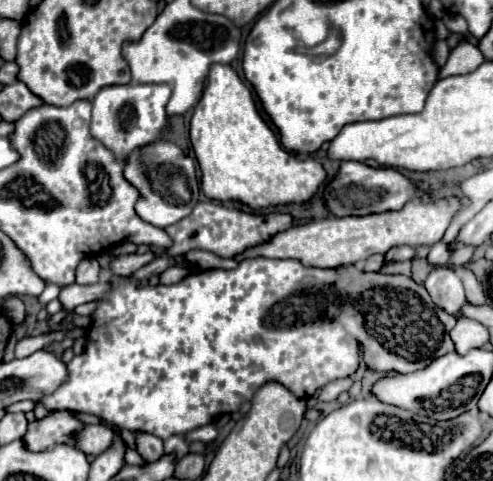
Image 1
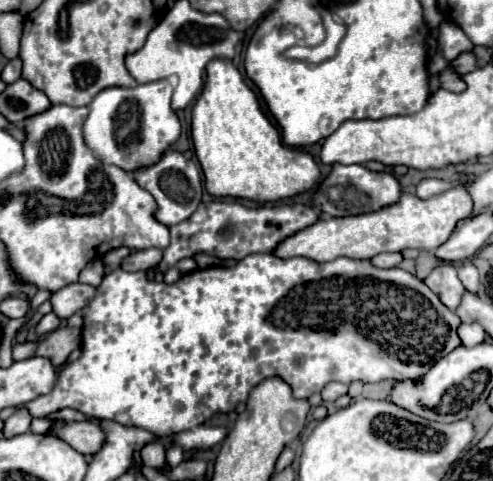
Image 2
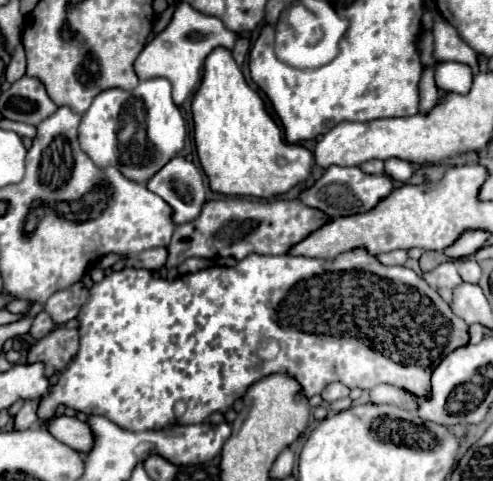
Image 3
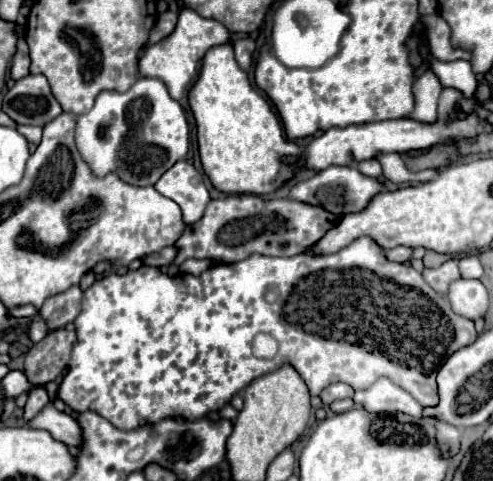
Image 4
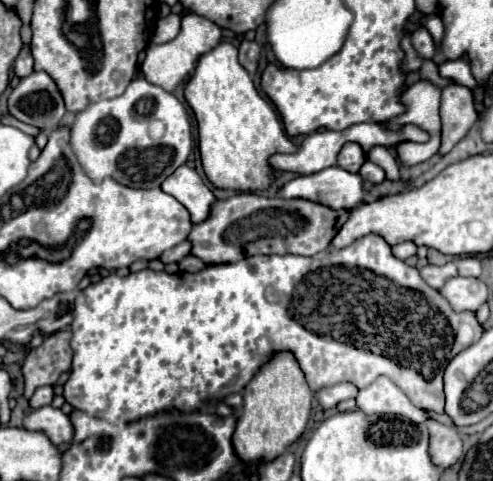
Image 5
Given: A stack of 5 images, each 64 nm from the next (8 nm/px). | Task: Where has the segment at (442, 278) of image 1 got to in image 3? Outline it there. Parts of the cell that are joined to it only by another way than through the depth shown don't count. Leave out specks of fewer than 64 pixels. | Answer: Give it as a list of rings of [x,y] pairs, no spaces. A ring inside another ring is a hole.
[[[454,260],[444,262],[444,264],[440,264],[438,268],[434,268],[434,270],[430,270],[430,272],[424,272],[424,280],[426,280],[446,302],[452,300],[452,288],[462,282]]]

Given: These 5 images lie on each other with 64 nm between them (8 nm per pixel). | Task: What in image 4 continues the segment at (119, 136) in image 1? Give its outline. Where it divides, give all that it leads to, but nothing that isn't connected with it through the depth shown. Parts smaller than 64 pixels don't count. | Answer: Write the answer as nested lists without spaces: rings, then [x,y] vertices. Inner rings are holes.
[[[138,78],[130,90],[118,94],[118,92],[102,92],[96,98],[96,104],[90,112],[80,114],[76,120],[76,132],[74,132],[76,148],[82,156],[82,160],[90,166],[92,174],[96,178],[102,178],[110,172],[114,172],[122,182],[132,186],[154,186],[160,176],[170,170],[178,160],[182,160],[190,148],[190,128],[184,116],[182,106],[178,100],[174,100],[164,84],[160,80],[152,78]]]

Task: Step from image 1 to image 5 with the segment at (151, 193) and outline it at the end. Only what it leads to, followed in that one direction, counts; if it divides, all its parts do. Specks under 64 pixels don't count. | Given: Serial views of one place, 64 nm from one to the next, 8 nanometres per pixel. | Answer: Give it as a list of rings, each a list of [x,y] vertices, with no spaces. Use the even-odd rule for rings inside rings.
[[[180,166],[168,180],[164,180],[162,190],[172,194],[188,208],[194,224],[204,222],[210,216],[212,204],[216,202],[212,190],[204,184],[204,180],[196,174],[196,170],[188,166]]]

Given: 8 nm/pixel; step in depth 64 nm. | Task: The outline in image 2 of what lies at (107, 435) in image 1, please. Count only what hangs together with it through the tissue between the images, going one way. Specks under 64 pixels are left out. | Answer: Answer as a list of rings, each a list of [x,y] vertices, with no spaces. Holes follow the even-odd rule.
[[[92,420],[88,422],[64,422],[60,428],[54,430],[54,436],[70,444],[84,456],[92,456],[104,444],[104,432]]]

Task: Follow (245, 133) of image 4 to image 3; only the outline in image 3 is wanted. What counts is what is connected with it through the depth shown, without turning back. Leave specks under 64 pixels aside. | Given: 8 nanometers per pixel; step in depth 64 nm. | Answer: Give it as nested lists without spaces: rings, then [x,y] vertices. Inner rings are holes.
[[[214,48],[208,54],[202,82],[192,96],[192,116],[200,164],[214,192],[272,198],[288,192],[310,176],[312,154],[304,146],[284,140],[280,126],[266,110],[260,94],[246,84],[230,50]]]

